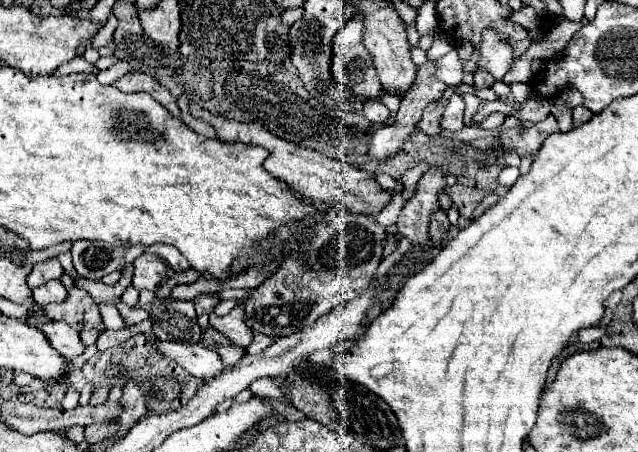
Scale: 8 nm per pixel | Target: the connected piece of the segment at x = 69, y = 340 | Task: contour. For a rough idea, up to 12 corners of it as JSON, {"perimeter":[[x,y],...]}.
{"perimeter":[[65,321],[39,325],[65,359],[83,353],[79,333]]}

